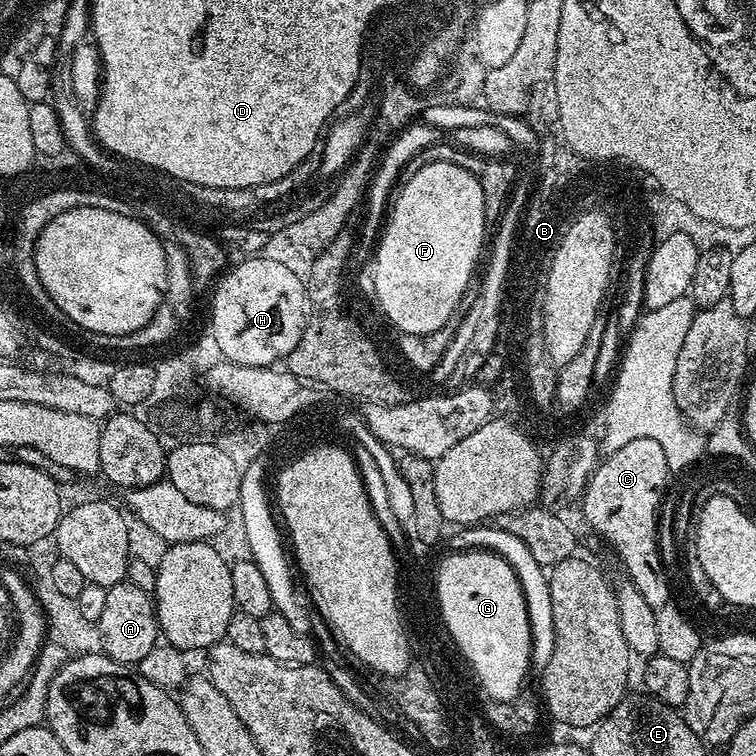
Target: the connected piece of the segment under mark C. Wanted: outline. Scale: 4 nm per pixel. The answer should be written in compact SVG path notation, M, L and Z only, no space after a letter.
M634 438L634 442L626 442L626 446L608 452L585 486L582 505L589 526L624 563L627 579L632 581L648 604L656 604L656 608L664 612L664 580L656 576L656 556L652 556L652 552L662 546L662 540L652 540L652 536L662 536L662 518L656 515L665 474L661 449L662 445L654 442L654 438Z

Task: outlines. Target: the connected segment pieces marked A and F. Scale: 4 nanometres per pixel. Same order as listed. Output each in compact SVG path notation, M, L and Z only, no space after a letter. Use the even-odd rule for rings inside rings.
M136 582L115 584L107 588L106 606L102 608L98 631L104 647L103 655L109 656L116 664L138 665L146 654L156 648L161 639L153 593L144 588L147 587Z
M434 162L427 164L422 170L411 173L407 177L404 189L395 193L390 204L390 211L382 224L382 231L378 236L378 243L374 250L380 253L380 268L376 268L376 288L380 288L379 311L384 311L384 316L397 328L396 332L406 336L430 336L432 332L438 331L449 323L448 319L456 312L456 307L460 304L460 299L464 296L464 291L468 288L468 283L472 280L472 271L476 268L476 263L480 260L480 251L484 248L484 199L482 198L482 186L462 166L454 166L450 162Z

